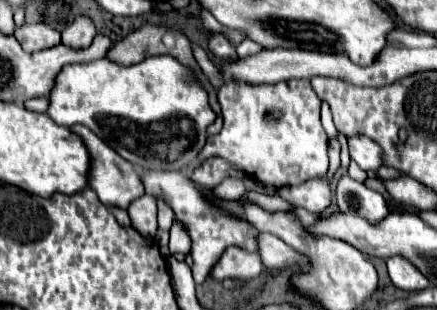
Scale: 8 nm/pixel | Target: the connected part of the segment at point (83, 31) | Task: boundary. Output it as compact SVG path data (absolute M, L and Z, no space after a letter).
M76 16L74 22L70 22L62 30L62 44L70 48L86 48L88 44L92 44L94 36L96 36L94 22L88 16Z

